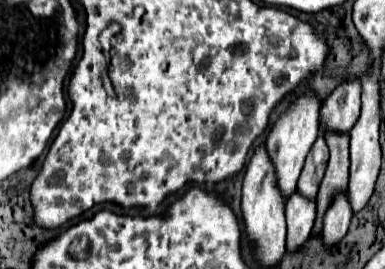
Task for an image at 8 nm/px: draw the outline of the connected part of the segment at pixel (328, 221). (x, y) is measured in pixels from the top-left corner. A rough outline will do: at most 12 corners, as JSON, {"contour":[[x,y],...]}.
{"contour":[[348,190],[332,198],[322,234],[328,246],[346,236],[352,206]]}

